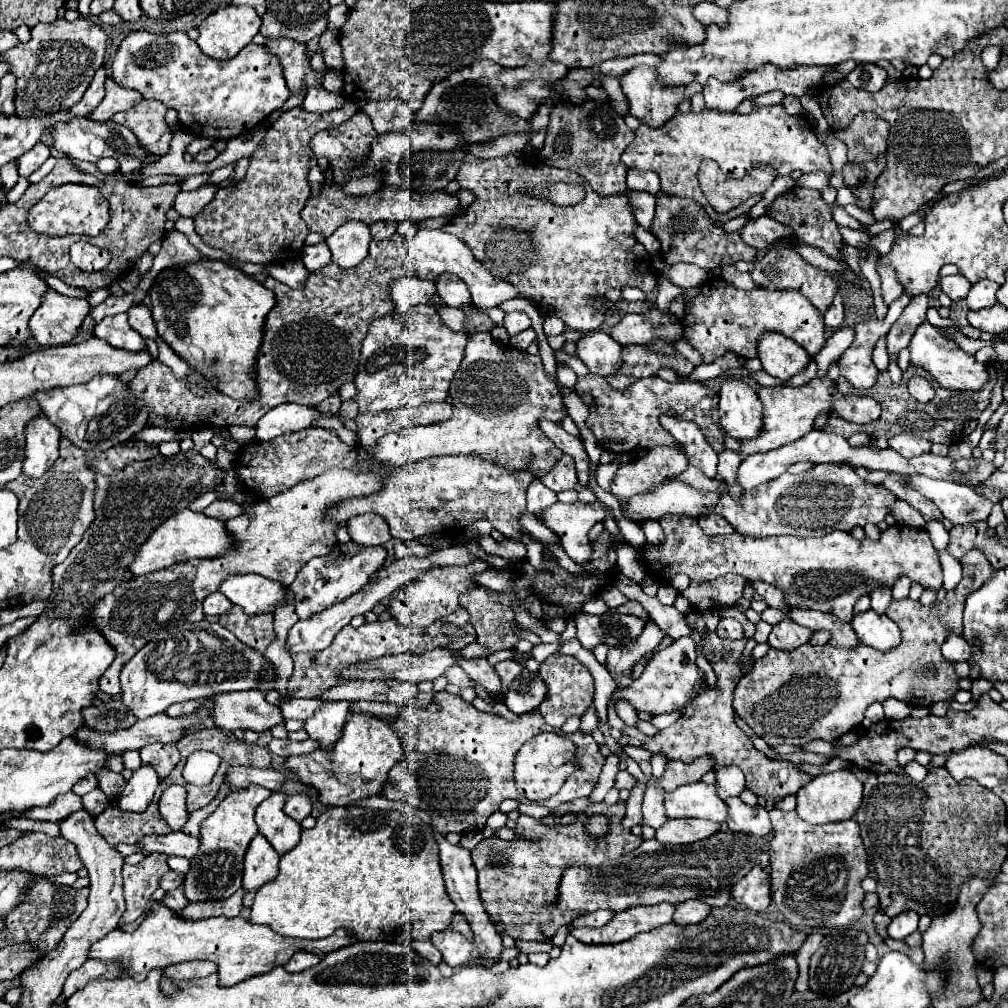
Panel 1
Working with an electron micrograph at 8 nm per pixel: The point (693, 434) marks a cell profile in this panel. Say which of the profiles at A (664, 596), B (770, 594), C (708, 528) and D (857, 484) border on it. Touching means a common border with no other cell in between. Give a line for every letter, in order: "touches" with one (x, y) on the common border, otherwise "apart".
A: apart
B: apart
C: apart
D: touches (702, 471)

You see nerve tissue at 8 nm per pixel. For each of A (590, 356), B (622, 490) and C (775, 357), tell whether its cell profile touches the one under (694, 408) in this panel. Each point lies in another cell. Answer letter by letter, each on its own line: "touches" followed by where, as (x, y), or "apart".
A: touches (598, 374)
B: touches (660, 444)
C: apart

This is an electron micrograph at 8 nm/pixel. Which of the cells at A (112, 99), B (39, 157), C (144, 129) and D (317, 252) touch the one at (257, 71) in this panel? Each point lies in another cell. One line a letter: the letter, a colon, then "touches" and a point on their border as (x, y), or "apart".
A: touches (128, 88)
B: apart
C: touches (158, 100)
D: apart

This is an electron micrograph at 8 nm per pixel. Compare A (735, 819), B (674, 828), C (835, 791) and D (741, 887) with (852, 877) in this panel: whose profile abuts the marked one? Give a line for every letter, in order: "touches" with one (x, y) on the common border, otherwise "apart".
A: touches (771, 823)
B: apart
C: touches (820, 823)
D: touches (769, 884)

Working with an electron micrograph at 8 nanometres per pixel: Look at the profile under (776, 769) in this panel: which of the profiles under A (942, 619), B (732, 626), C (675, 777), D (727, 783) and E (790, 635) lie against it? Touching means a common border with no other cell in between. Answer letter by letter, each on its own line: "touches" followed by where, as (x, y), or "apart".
A: touches (733, 694)
B: touches (727, 638)
C: touches (693, 760)
D: touches (736, 766)
E: apart

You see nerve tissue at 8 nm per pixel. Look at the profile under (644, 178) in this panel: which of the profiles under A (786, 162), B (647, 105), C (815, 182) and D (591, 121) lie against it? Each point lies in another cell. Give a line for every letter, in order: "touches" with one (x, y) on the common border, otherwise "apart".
A: touches (650, 170)
B: apart
C: apart
D: touches (625, 179)

